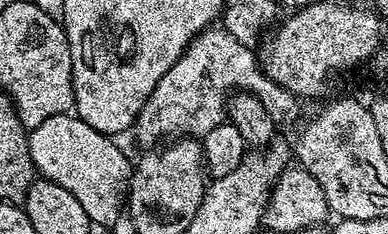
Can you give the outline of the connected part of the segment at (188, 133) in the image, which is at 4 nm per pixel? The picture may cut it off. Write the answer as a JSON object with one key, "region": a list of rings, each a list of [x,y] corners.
{"region":[[[212,26],[187,45],[181,58],[173,62],[169,74],[157,82],[153,94],[149,94],[145,106],[141,106],[141,114],[135,119],[133,136],[145,144],[143,146],[159,146],[179,137],[201,138],[209,134],[213,126],[224,123],[231,87],[257,97],[276,122],[289,119],[295,112],[297,97],[263,73],[256,53],[248,45],[237,42],[226,28]]]}

